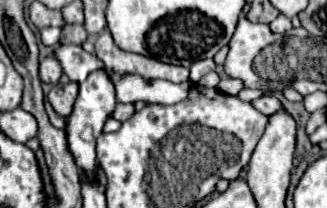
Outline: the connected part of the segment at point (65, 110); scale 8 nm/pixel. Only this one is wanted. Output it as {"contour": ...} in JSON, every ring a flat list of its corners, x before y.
{"contour":[[58,82,48,92,48,100,60,116,70,116,72,114,76,96,78,96,78,84,76,82,66,82,66,84]]}

